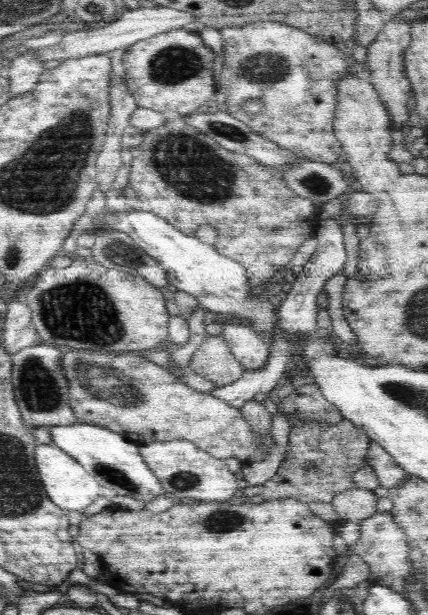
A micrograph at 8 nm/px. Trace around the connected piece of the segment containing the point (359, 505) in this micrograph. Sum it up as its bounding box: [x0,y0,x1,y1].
[333,486,377,521]

